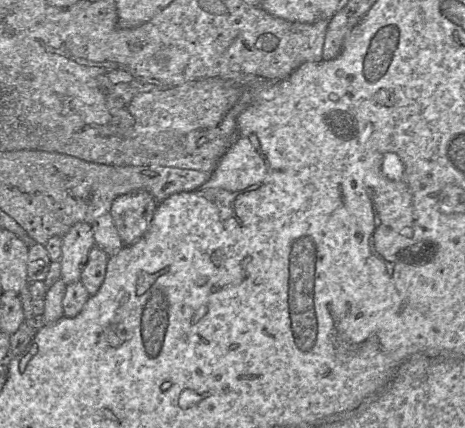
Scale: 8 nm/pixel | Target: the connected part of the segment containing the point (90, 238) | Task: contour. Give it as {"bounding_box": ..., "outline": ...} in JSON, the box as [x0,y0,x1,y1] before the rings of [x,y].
{"bounding_box":[61,222,95,285],"outline":[[[86,222],[74,224],[62,237],[61,279],[66,285],[80,280],[89,251],[95,245],[92,227]]]}

